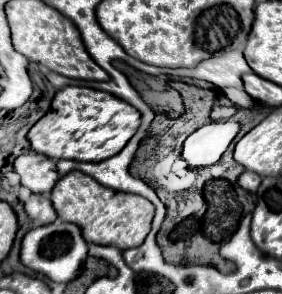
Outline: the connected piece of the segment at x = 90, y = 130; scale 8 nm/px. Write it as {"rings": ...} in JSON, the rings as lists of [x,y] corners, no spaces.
{"rings":[[[66,86],[52,98],[50,110],[30,128],[28,140],[32,150],[56,160],[102,162],[116,156],[140,126],[140,112],[128,102],[94,88]]]}

